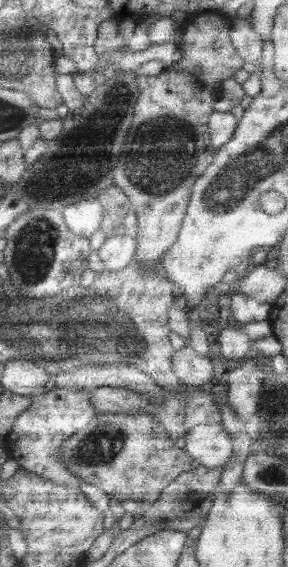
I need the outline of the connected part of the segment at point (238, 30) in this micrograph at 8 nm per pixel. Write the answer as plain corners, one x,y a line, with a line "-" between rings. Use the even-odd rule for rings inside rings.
244,16
230,20
232,28
230,28
230,46
234,48
234,54
238,58
242,58
244,64
252,64
256,66
256,72
248,76
246,82
242,82
244,94
254,98
260,92
262,86
262,76
260,76
260,54
262,54
262,40
258,38
256,32
252,32
252,24
246,22

